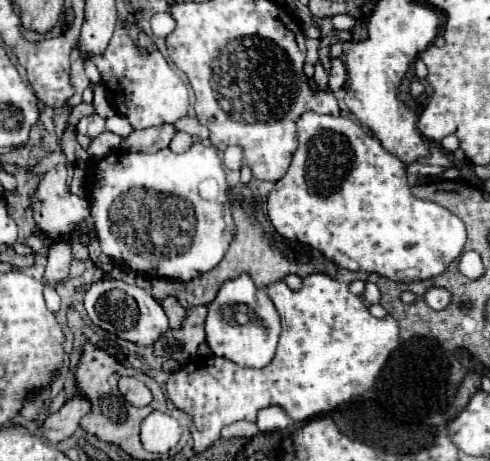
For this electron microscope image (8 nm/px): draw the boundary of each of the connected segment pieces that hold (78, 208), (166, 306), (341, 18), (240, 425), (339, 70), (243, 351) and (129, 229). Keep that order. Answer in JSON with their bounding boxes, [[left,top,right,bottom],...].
[[32,165,92,237],[158,297,186,329],[332,15,356,31],[221,421,259,439],[330,59,346,91],[206,273,280,369],[90,143,234,281]]

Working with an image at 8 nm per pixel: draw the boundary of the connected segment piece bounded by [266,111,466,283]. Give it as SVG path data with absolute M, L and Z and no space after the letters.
M304 113L298 119L298 151L288 173L276 181L268 195L268 217L274 229L292 241L318 249L326 259L348 271L378 273L392 281L420 281L442 275L466 245L464 223L448 209L412 197L404 163L382 149L380 141L368 135L348 117Z

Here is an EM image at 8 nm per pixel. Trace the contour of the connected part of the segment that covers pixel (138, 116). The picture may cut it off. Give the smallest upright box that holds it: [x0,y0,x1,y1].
[90,25,188,129]

